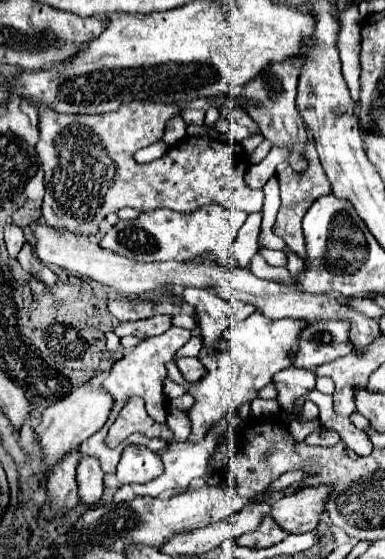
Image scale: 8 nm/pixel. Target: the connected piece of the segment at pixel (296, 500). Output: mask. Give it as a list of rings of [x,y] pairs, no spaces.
[[[319,484],[301,488],[297,494],[285,494],[277,500],[277,506],[273,506],[271,516],[291,534],[313,532],[319,524],[319,516],[325,514],[325,504],[333,490],[335,488],[331,484]]]

